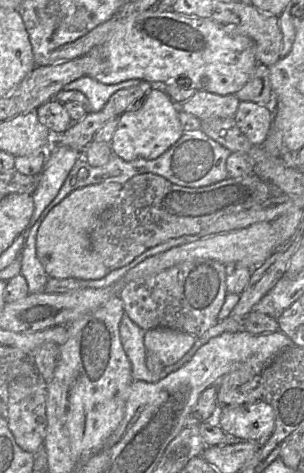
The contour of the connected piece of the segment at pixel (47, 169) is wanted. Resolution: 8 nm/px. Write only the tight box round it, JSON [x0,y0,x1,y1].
[23,144,84,238]

